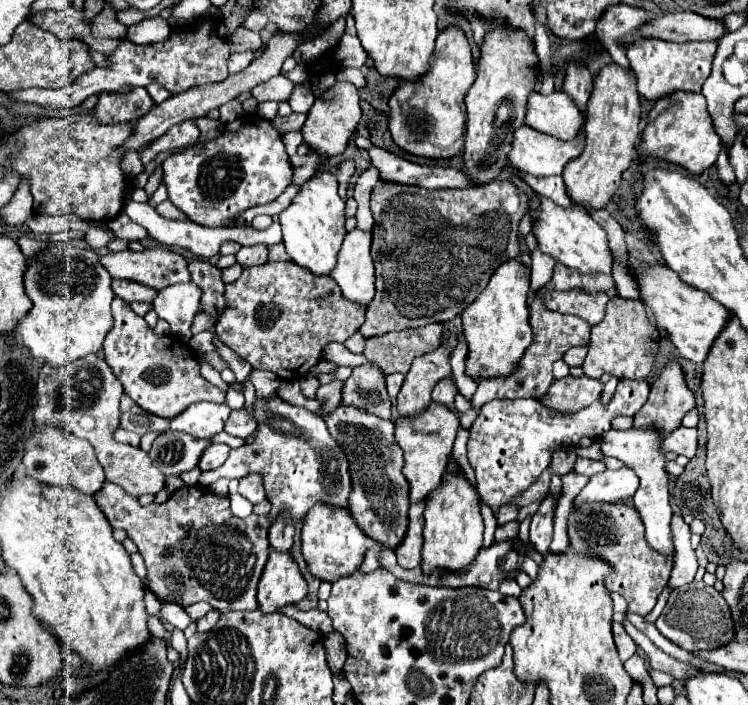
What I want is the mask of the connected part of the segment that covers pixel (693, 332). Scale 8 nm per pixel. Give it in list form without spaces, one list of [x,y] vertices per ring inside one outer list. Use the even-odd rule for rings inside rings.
[[[666,263],[650,265],[650,267],[638,265],[638,267],[632,267],[630,273],[638,283],[642,303],[652,313],[656,325],[668,331],[670,341],[676,345],[678,353],[694,363],[702,363],[706,359],[714,339],[726,325],[726,321],[730,317],[730,315],[726,315],[728,311],[718,301],[710,299],[710,295],[706,295],[704,291],[698,291],[696,287],[682,283],[682,279],[678,279],[678,273],[672,271]]]

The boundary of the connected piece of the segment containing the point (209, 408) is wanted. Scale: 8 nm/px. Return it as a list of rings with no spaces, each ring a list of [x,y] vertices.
[[[194,403],[190,409],[182,411],[182,415],[170,419],[170,429],[186,431],[194,437],[212,437],[222,431],[228,415],[230,409],[224,403]]]

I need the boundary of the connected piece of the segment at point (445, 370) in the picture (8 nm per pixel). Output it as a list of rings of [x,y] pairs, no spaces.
[[[450,337],[450,343],[444,343],[436,351],[416,357],[412,369],[406,373],[406,381],[398,393],[398,415],[414,417],[420,411],[426,411],[426,405],[432,403],[432,387],[436,381],[450,375],[450,351],[456,347],[456,337]]]

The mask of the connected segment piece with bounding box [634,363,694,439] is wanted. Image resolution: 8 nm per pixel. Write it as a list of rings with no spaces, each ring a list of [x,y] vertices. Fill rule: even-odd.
[[[670,363],[668,367],[664,367],[660,377],[654,381],[646,405],[634,415],[634,425],[638,429],[654,429],[654,431],[658,431],[660,439],[666,439],[674,429],[678,429],[682,425],[684,415],[692,407],[694,407],[694,395],[692,395],[692,391],[684,383],[682,369],[680,369],[678,363]]]

